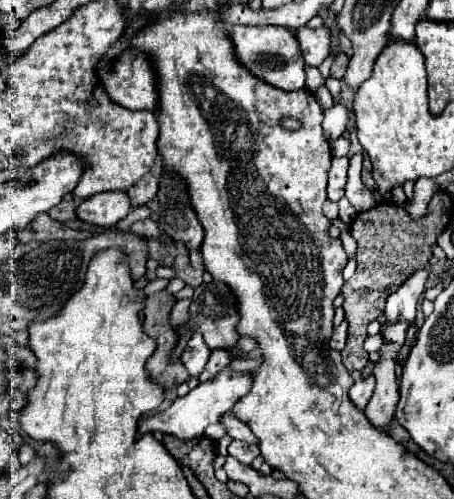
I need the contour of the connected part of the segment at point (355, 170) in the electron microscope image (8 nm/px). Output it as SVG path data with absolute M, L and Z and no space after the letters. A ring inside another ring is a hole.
M356 152L350 158L350 170L348 170L348 184L346 184L346 198L356 208L356 212L370 210L374 206L372 190L368 190L360 180L362 170L362 152Z

